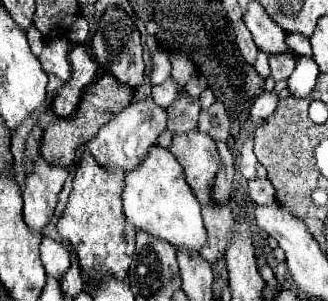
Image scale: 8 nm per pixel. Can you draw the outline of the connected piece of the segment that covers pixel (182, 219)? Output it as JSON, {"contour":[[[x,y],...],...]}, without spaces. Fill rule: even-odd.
{"contour":[[[160,146],[150,148],[142,166],[126,174],[122,200],[126,220],[136,232],[146,232],[154,238],[166,240],[176,250],[186,248],[200,252],[206,244],[206,228],[202,222],[200,204],[198,200],[194,200],[194,194],[190,192],[190,186],[182,176],[182,166],[168,150]]]}

